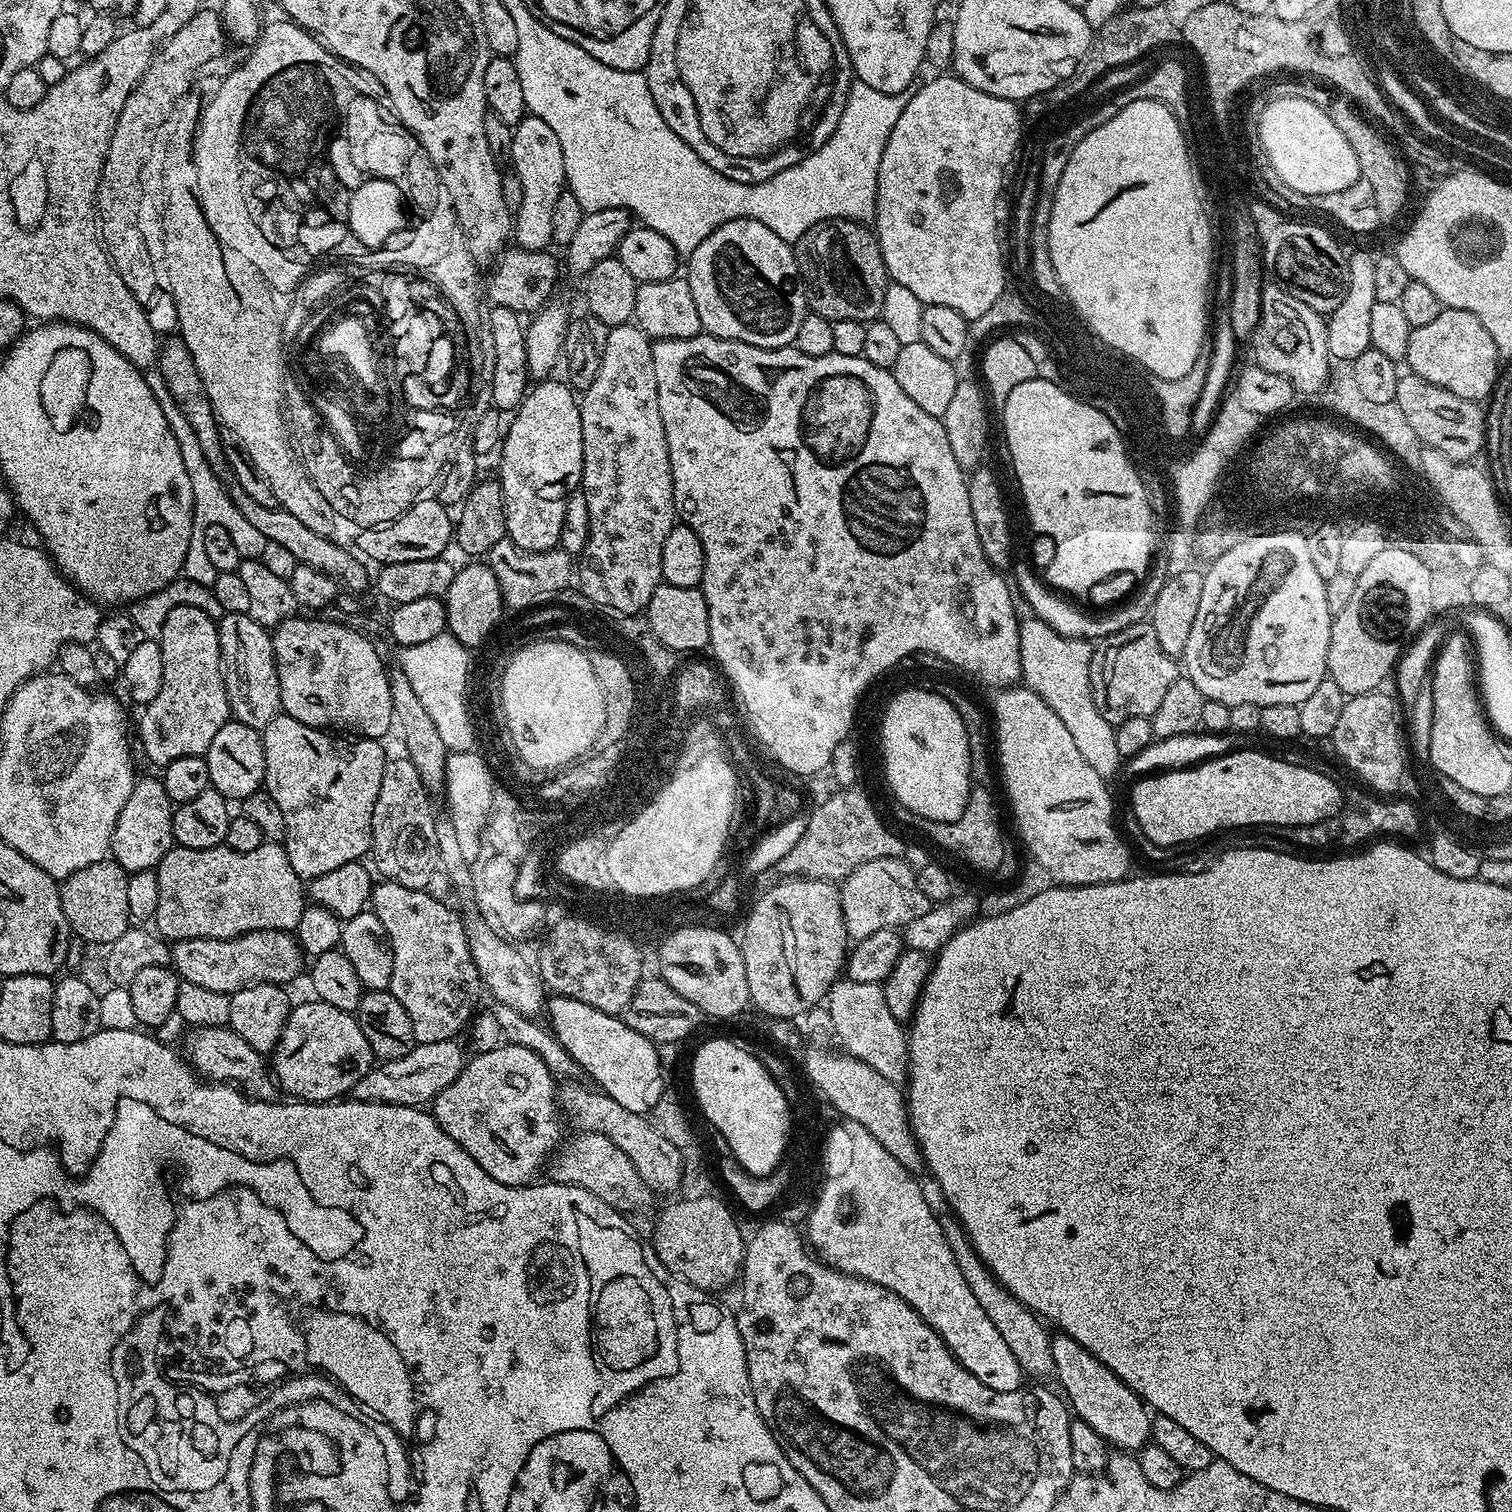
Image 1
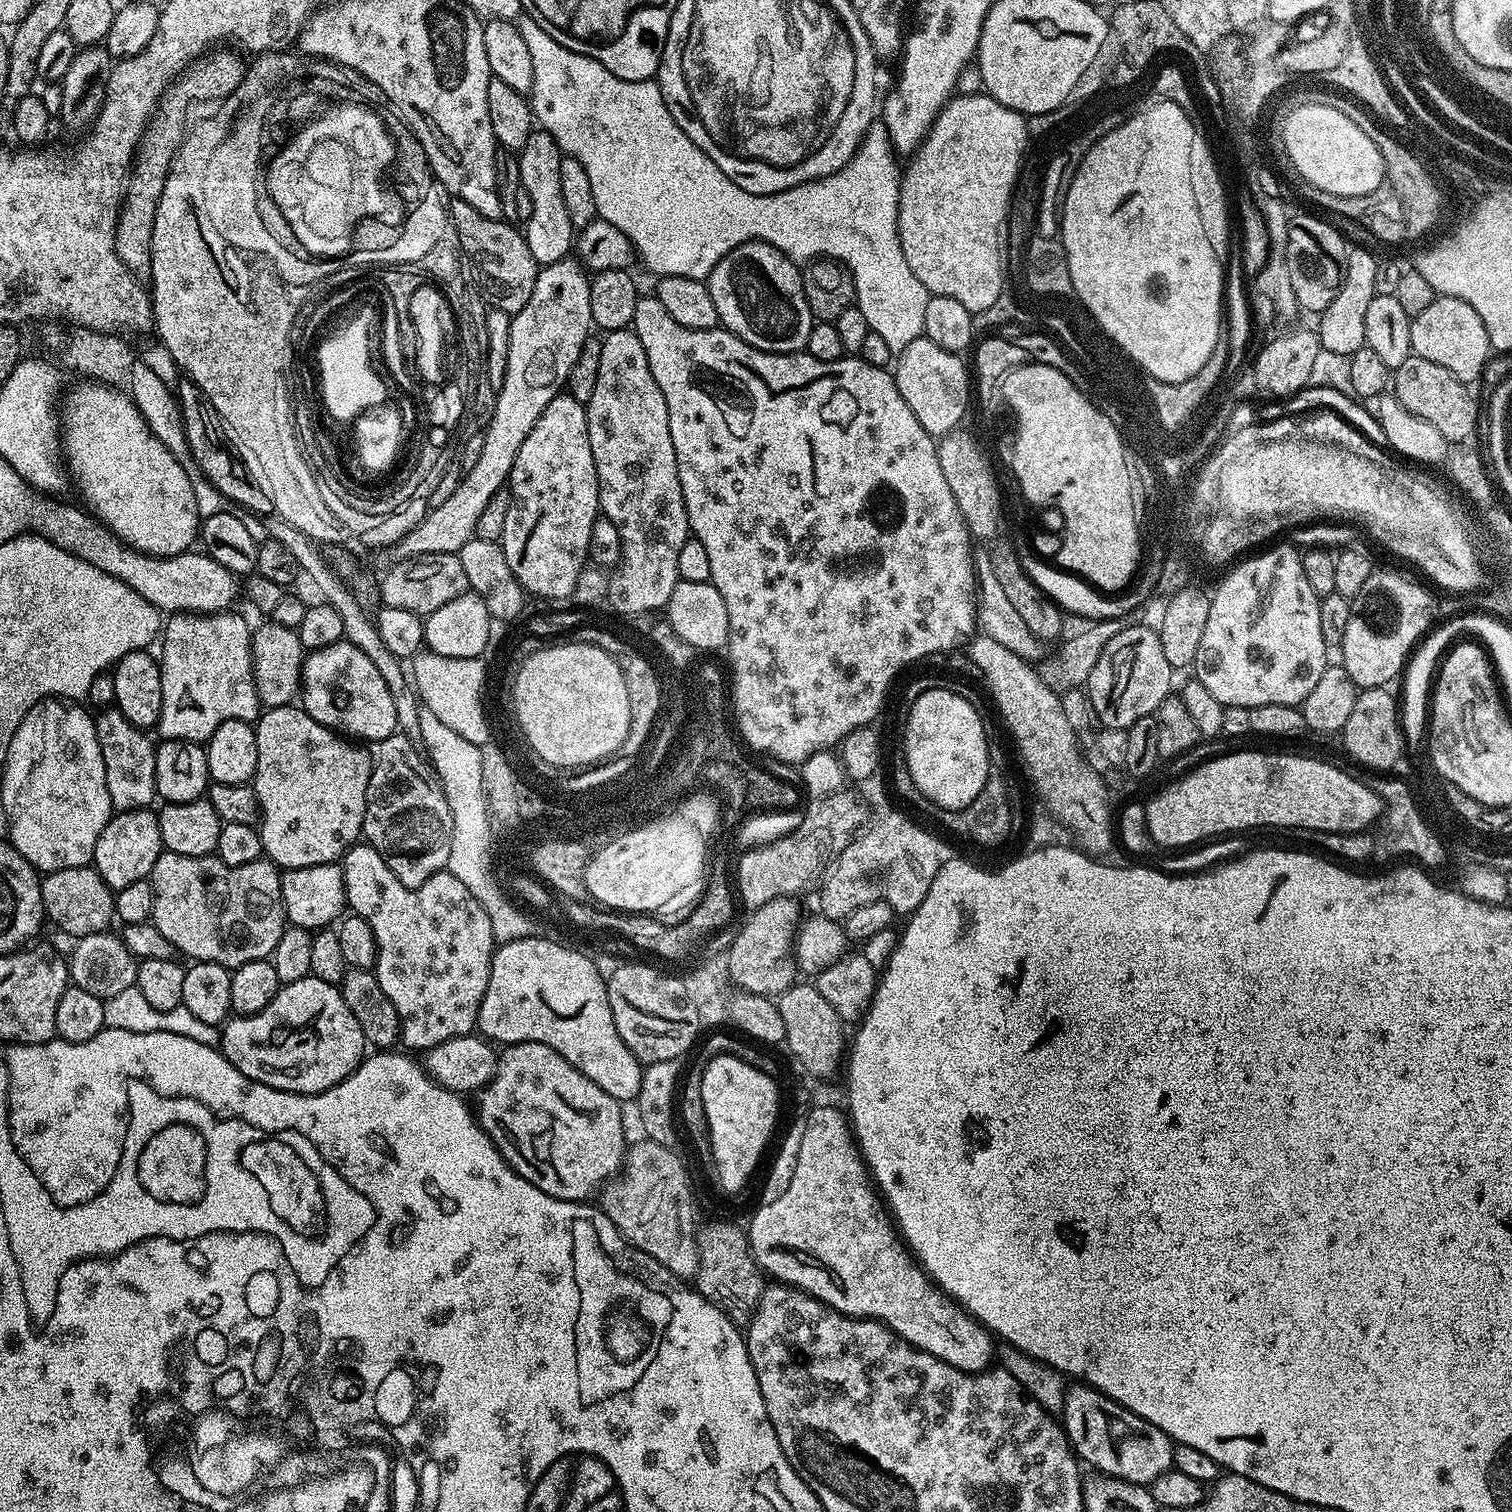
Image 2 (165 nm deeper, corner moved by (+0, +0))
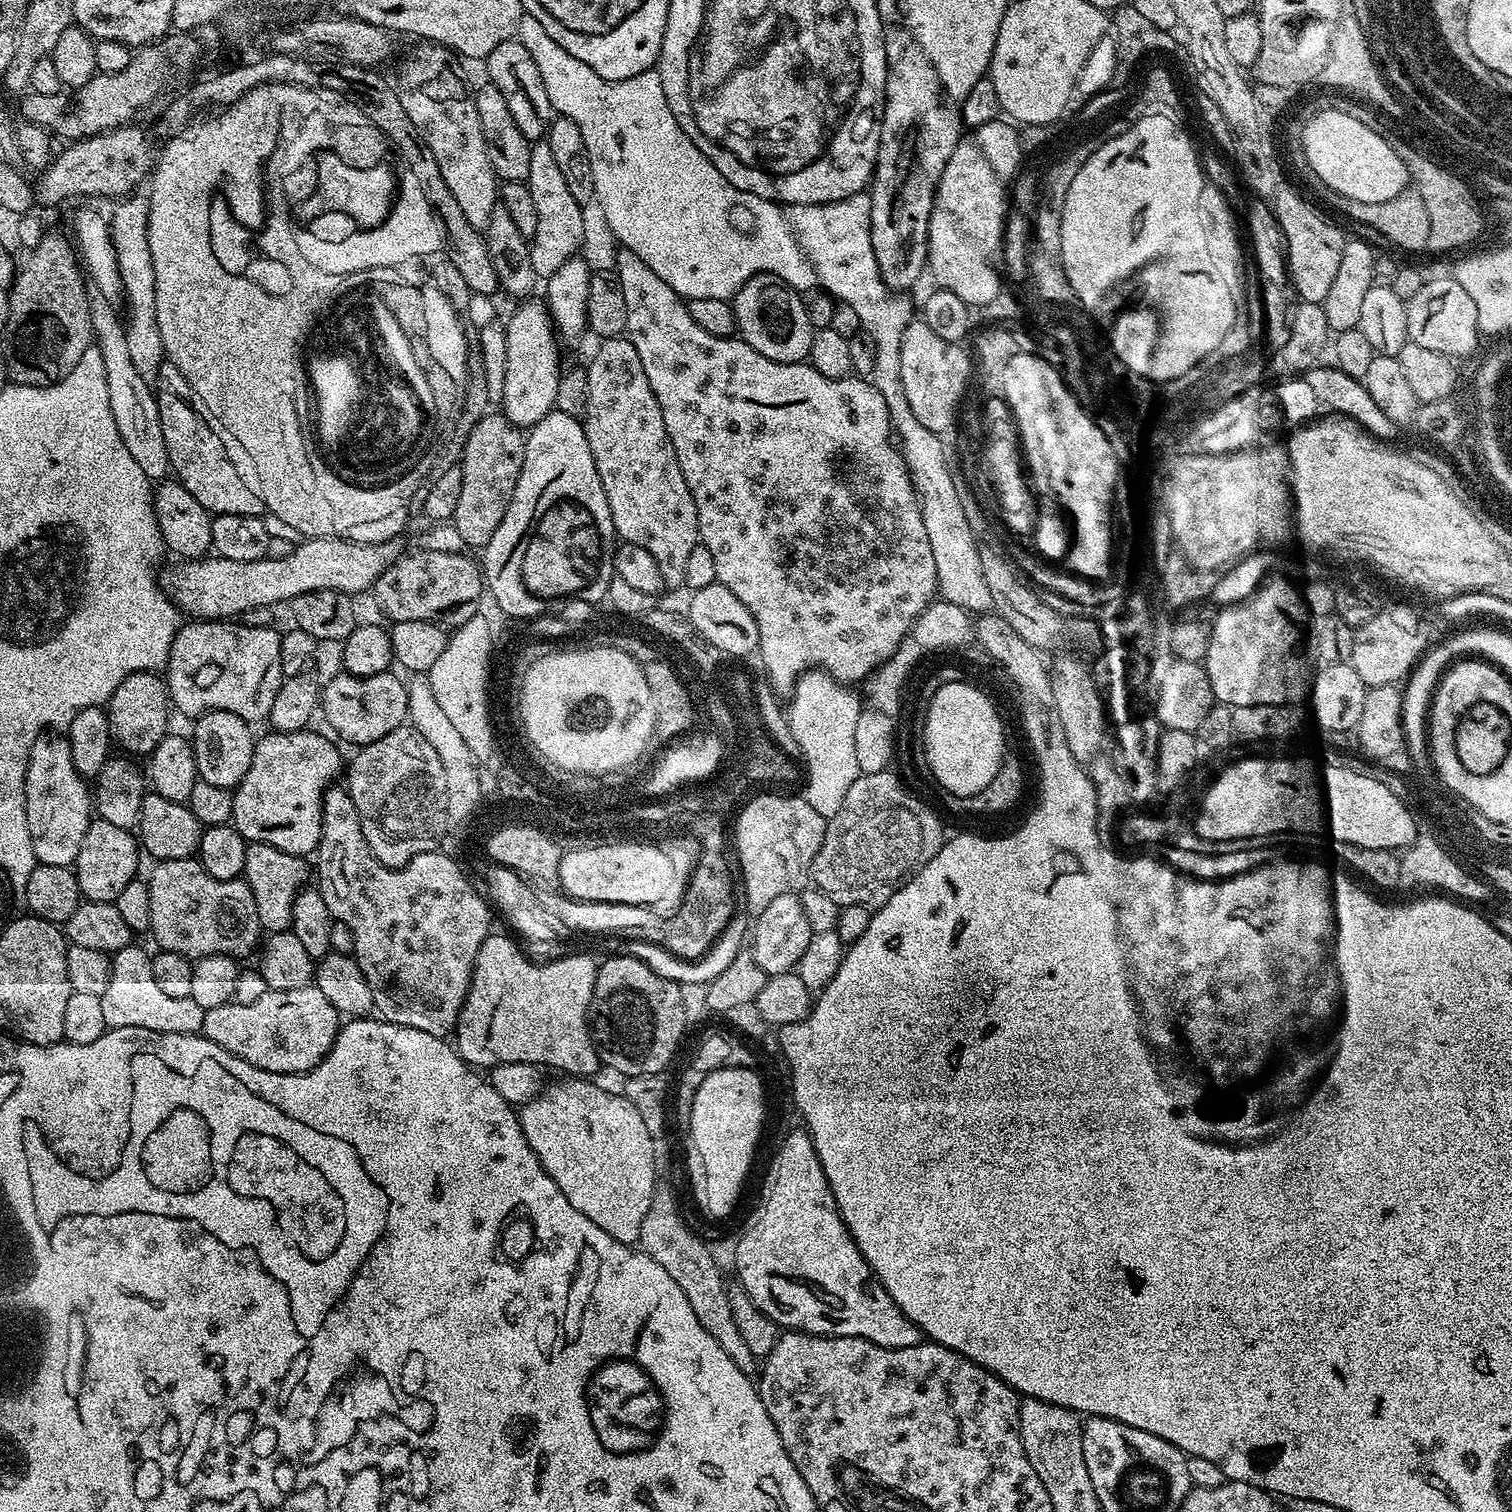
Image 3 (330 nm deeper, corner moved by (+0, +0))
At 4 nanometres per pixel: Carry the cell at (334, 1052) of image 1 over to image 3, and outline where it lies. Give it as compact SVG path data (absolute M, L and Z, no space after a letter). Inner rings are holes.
M309 986L277 992L269 990L262 994L262 998L258 998L258 1002L250 1002L250 1006L233 1002L209 1008L202 1021L201 1033L207 1040L222 1046L230 1054L250 1062L250 1066L258 1066L271 1072L310 1072L334 1046L341 1027L340 1011L333 1006L330 998L326 998L322 990Z

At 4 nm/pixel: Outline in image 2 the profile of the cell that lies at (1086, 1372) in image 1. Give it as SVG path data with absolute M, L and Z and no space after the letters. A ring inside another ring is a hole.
M1076 1382L1073 1385L1073 1388L1071 1385L1064 1393L1062 1427L1072 1451L1085 1465L1088 1463L1092 1467L1089 1469L1105 1476L1125 1480L1131 1484L1148 1486L1151 1485L1154 1478L1158 1478L1163 1472L1172 1468L1174 1441L1171 1436L1167 1436L1158 1426L1146 1422L1146 1418L1134 1414L1116 1400L1111 1400L1106 1394L1099 1392L1097 1388L1092 1388L1083 1382Z

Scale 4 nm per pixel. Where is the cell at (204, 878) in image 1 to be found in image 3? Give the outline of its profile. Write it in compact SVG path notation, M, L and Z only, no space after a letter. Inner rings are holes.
M196 858L162 860L151 866L152 877L147 877L146 883L150 890L150 936L156 939L157 949L182 954L193 962L214 954L243 958L257 951L262 940L258 906L244 879L210 878Z

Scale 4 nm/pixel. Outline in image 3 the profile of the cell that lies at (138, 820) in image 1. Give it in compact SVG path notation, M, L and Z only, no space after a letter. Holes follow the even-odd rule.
M99 818L93 819L92 825L86 830L86 838L82 838L82 850L78 850L74 865L81 897L88 902L113 903L124 887L137 879L140 856L141 845L131 831Z

